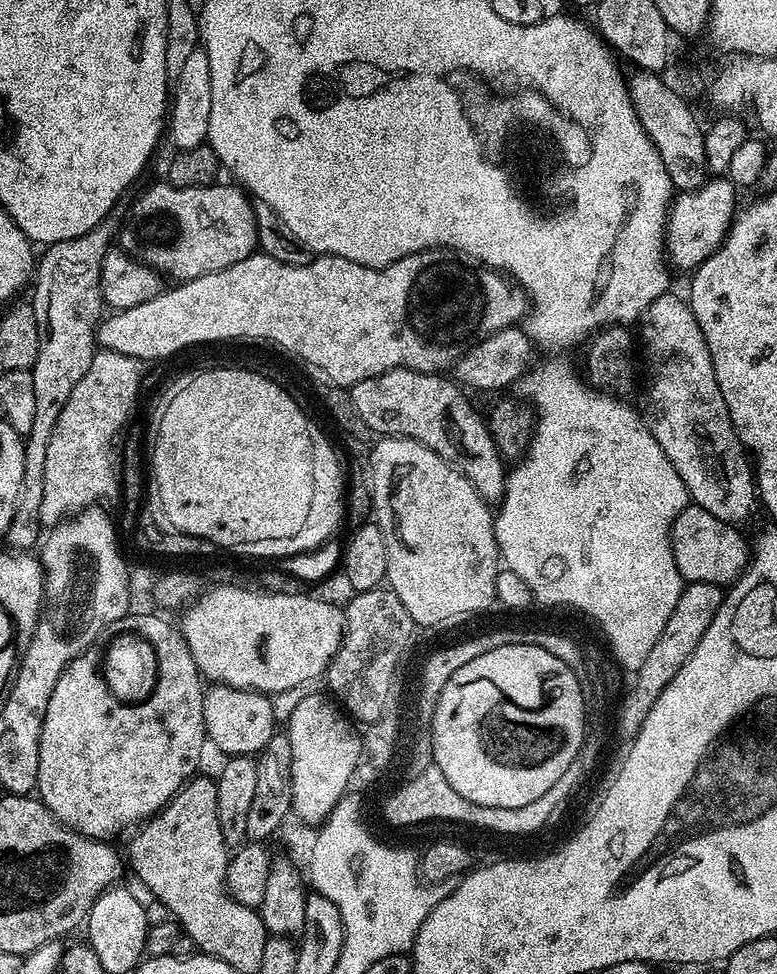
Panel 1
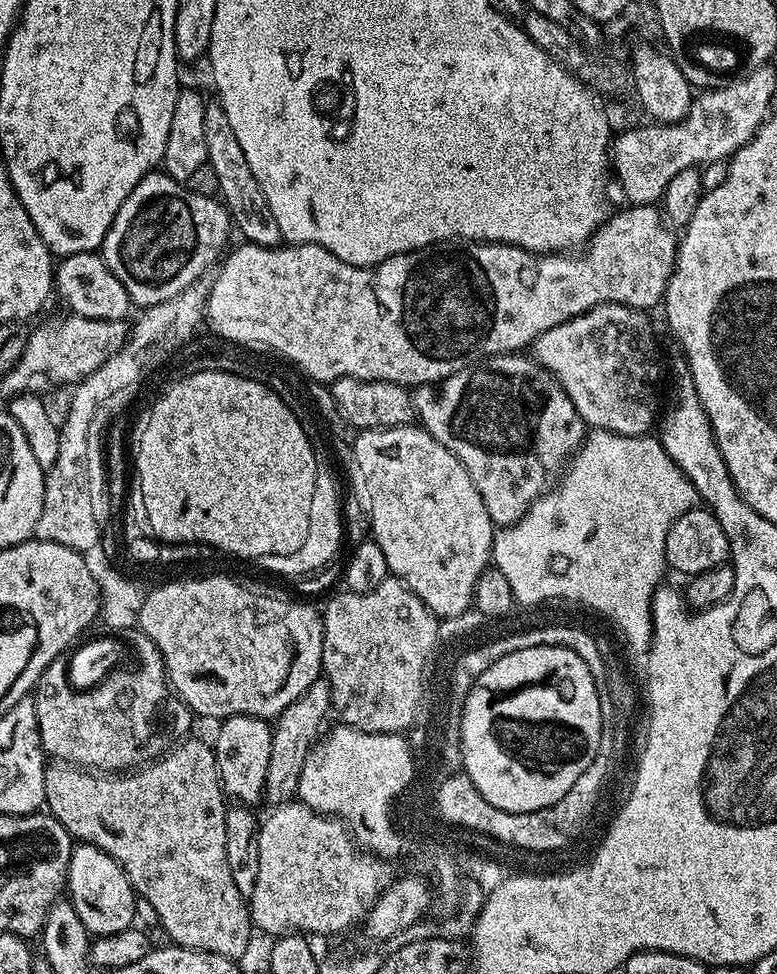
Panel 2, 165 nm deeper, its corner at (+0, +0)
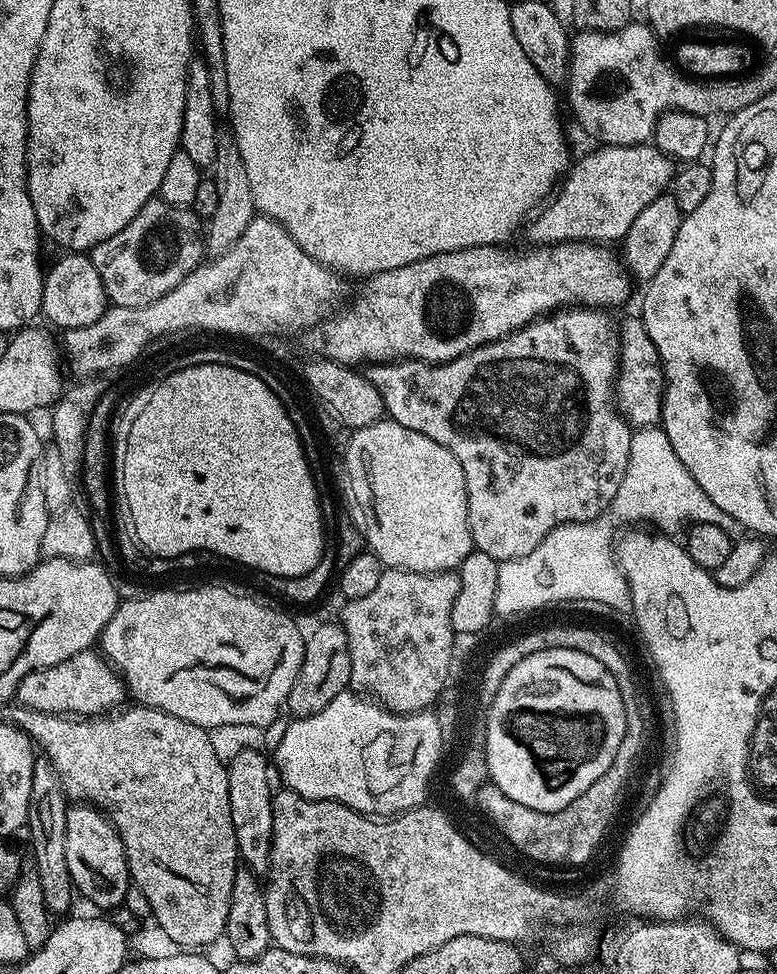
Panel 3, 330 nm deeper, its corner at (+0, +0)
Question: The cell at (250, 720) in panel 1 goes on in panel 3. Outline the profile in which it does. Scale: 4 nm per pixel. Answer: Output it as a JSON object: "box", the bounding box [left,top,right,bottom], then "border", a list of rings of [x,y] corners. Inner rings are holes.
{"box":[227,752,274,873],"border":[[[240,752],[227,765],[230,818],[234,822],[234,838],[239,859],[254,873],[267,873],[272,857],[272,797],[274,787],[268,781],[270,760],[260,752]]]}

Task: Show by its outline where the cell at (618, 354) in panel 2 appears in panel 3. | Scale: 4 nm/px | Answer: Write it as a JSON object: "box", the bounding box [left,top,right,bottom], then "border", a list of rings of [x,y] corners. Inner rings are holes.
{"box":[616,319,664,429],"border":[[[643,319],[628,320],[618,328],[618,379],[616,381],[616,406],[620,415],[632,425],[633,429],[651,428],[660,424],[662,402],[664,401],[664,367],[660,365],[660,355],[646,334]]]}

